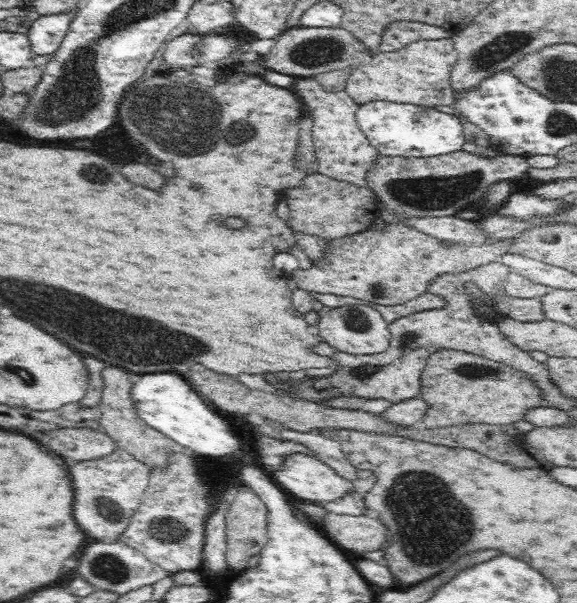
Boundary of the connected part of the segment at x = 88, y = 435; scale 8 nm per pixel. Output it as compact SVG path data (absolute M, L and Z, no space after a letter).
M26 427L24 435L40 439L46 447L50 447L49 453L58 454L66 461L98 459L118 449L108 435L105 435L99 429L94 430L90 427L55 428L44 430L44 433L40 433L40 431L32 433Z

